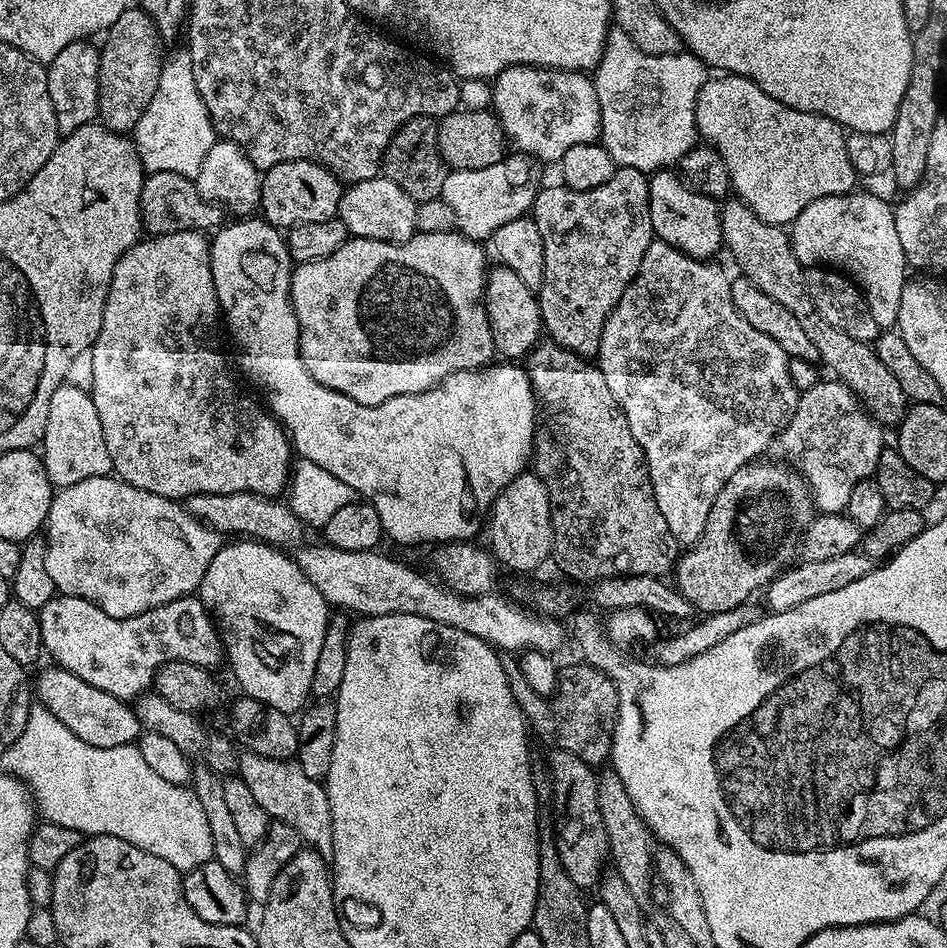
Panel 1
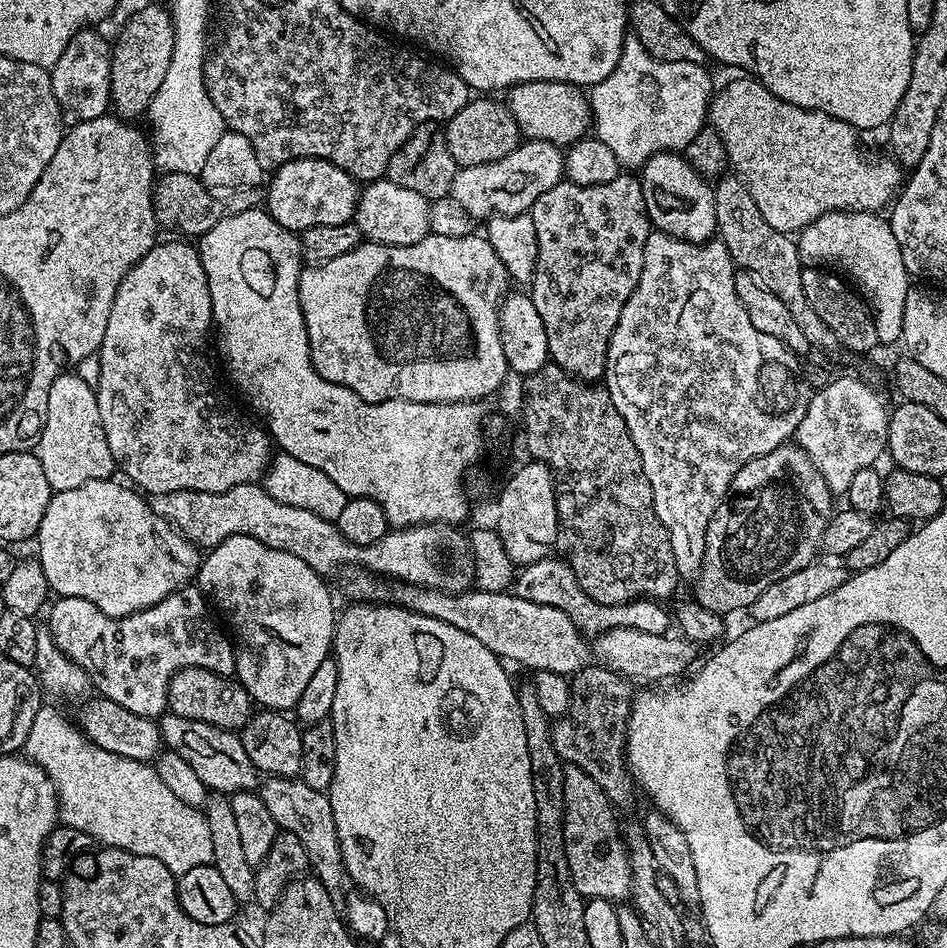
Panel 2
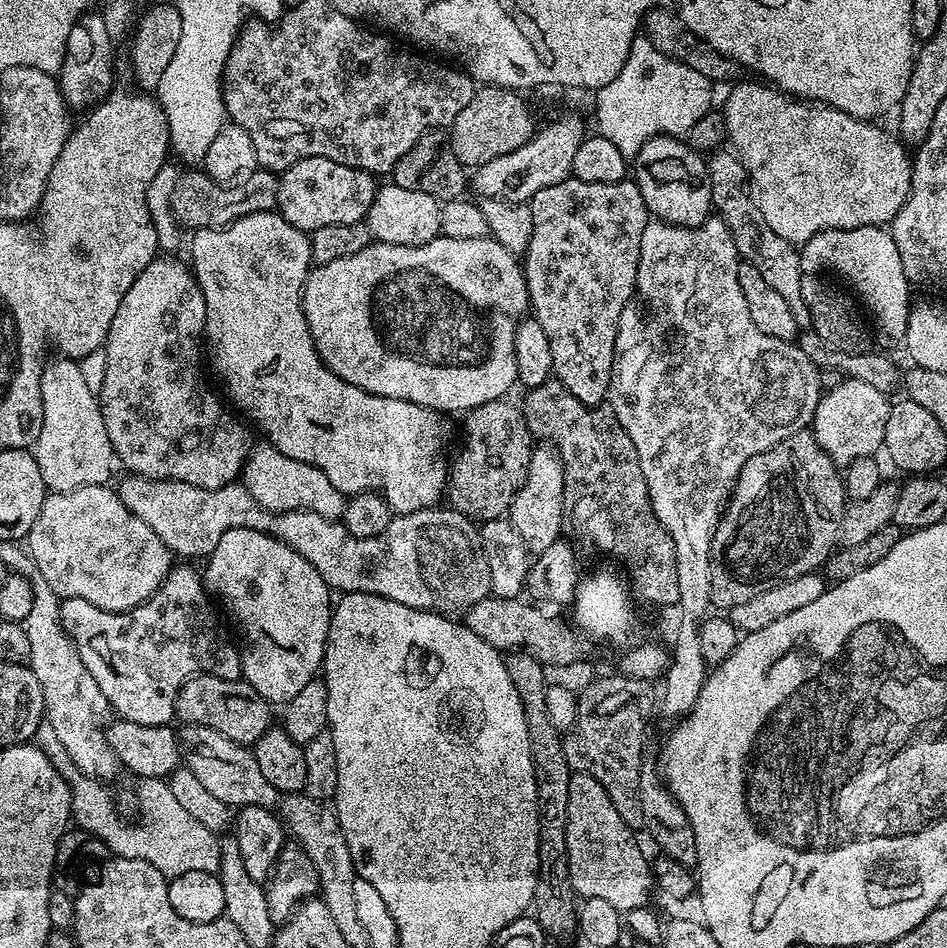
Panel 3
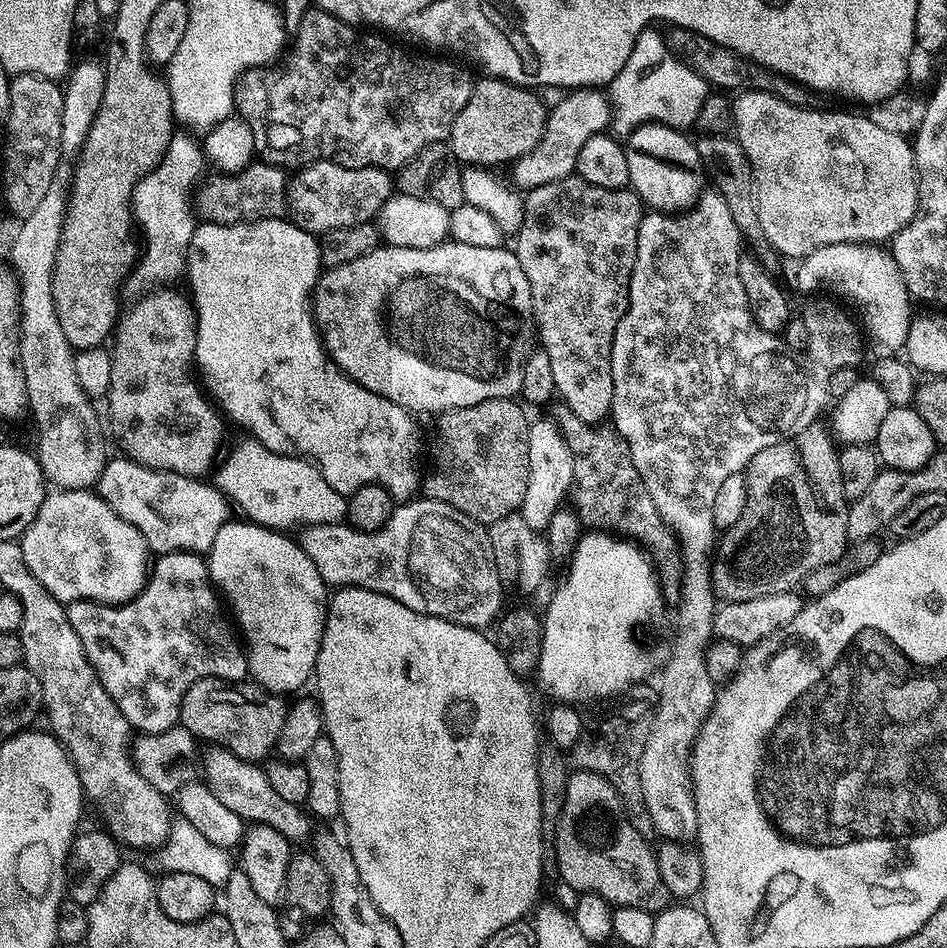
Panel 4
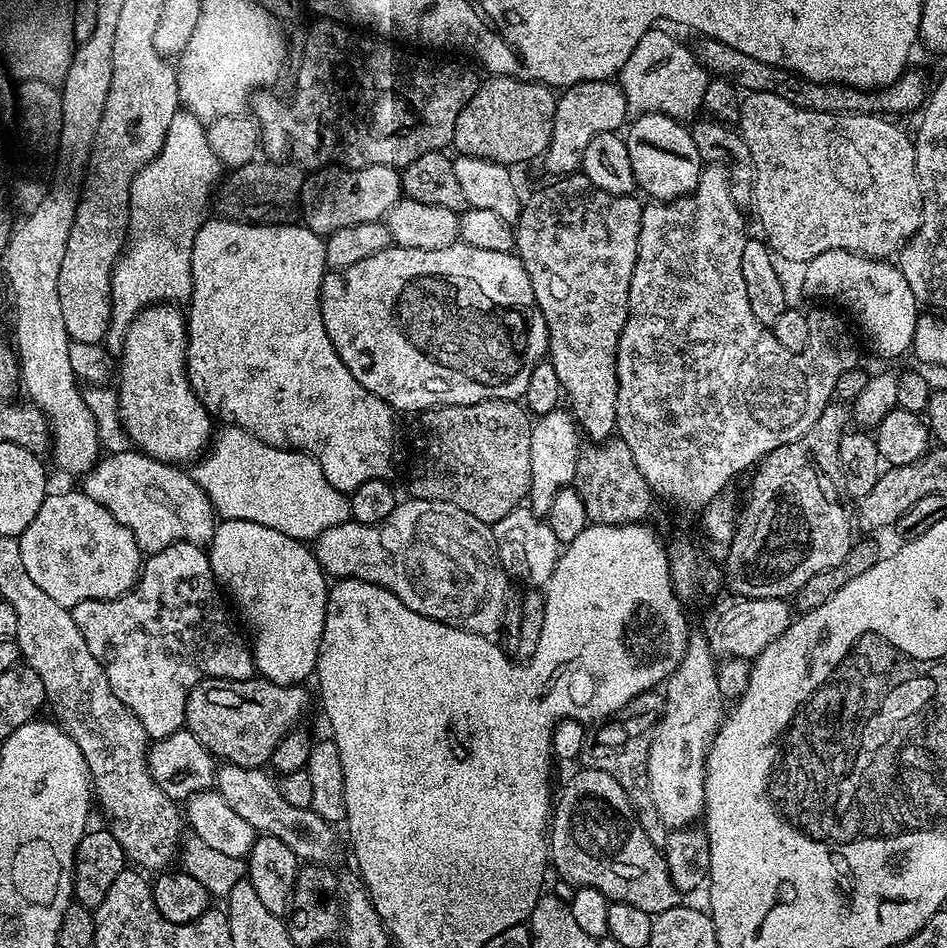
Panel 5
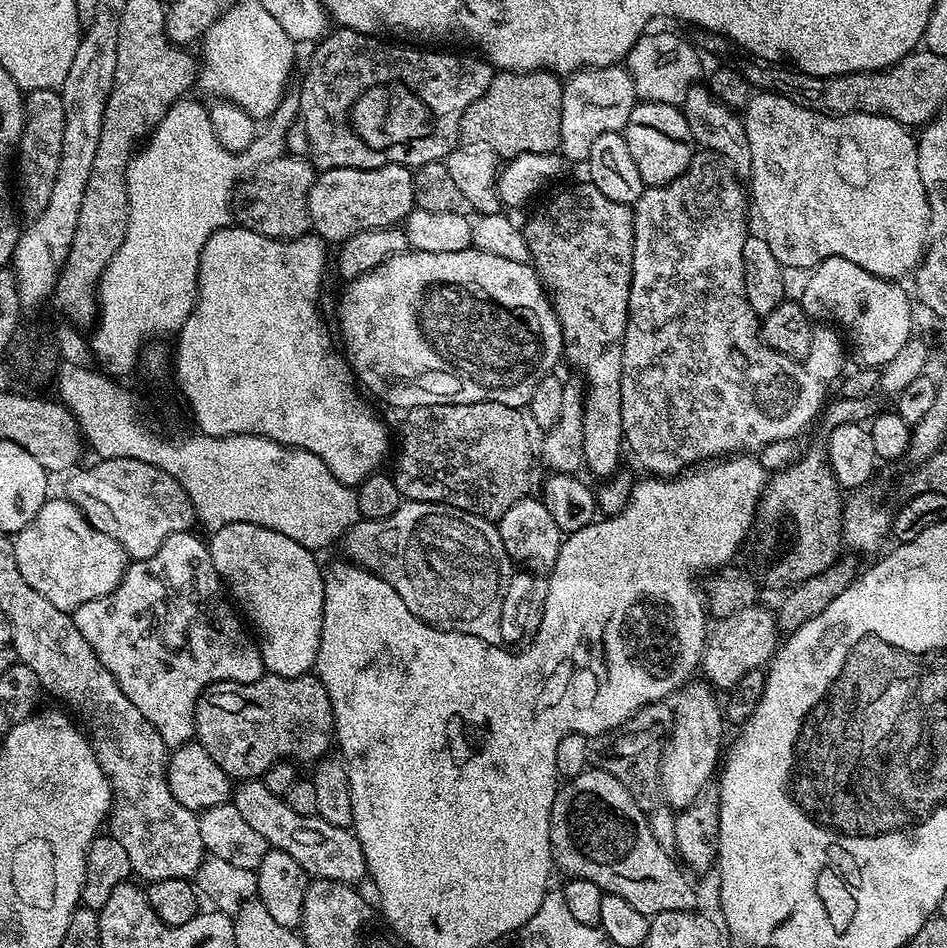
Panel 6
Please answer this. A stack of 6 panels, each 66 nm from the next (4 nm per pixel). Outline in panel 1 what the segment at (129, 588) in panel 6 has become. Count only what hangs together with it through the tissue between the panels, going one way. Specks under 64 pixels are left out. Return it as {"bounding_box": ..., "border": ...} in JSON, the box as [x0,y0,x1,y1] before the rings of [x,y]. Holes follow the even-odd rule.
{"bounding_box":[38,594,226,702],"border":[[[57,594],[38,610],[38,615],[45,653],[49,657],[52,655],[59,667],[82,678],[82,682],[90,682],[90,686],[98,686],[98,690],[106,690],[106,694],[114,694],[114,698],[125,702],[135,701],[137,696],[149,691],[156,683],[158,670],[166,662],[181,660],[216,670],[226,656],[224,641],[213,617],[196,594],[166,602],[154,610],[146,610],[130,618],[110,618],[110,614],[86,602],[86,598]]]}

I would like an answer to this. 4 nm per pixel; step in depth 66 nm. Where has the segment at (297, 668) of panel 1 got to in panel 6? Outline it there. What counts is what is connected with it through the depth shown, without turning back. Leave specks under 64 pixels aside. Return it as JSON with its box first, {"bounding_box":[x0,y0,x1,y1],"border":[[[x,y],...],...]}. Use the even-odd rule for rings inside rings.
{"bounding_box":[207,524,324,678],"border":[[[227,524],[224,528],[215,529],[211,536],[212,540],[209,539],[207,545],[214,570],[218,570],[225,589],[246,620],[248,615],[247,623],[254,629],[265,669],[282,678],[309,675],[316,666],[324,613],[324,572],[322,564],[320,568],[319,562],[312,557],[315,556],[313,549],[298,546],[294,538],[286,538],[286,534],[278,534],[278,530],[253,524]]]}

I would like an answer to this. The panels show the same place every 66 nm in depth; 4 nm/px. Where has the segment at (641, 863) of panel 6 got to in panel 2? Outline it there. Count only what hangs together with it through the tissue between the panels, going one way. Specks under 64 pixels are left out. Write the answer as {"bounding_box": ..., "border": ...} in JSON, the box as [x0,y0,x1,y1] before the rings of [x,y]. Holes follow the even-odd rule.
{"bounding_box":[562,765,632,902],"border":[[[567,765],[562,778],[562,802],[564,803],[564,849],[566,862],[570,862],[570,878],[574,886],[578,886],[578,894],[588,900],[610,900],[624,902],[632,895],[632,875],[630,874],[630,858],[628,848],[622,839],[622,828],[616,825],[617,813],[613,811],[614,805],[608,800],[601,786],[594,779],[580,770],[578,766]]]}

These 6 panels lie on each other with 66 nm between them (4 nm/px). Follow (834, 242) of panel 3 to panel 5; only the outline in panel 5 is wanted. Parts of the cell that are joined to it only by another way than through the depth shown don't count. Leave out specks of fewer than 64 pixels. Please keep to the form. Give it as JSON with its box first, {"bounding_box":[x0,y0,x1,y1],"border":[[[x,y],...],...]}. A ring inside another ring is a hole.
{"bounding_box":[803,248,918,356],"border":[[[831,248],[818,258],[803,265],[804,292],[808,296],[825,296],[837,300],[856,315],[860,328],[876,343],[884,356],[900,356],[911,349],[918,319],[918,301],[910,290],[910,282],[901,274],[895,263],[875,256],[863,256],[861,252],[847,252]]]}

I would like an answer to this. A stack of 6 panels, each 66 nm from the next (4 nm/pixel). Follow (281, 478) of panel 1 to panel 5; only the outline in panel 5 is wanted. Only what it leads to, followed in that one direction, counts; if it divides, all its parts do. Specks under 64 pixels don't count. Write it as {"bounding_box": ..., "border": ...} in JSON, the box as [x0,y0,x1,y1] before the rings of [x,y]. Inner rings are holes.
{"bounding_box":[115,302,214,466],"border":[[[172,302],[152,304],[149,308],[143,308],[134,318],[134,322],[130,322],[130,326],[124,335],[124,347],[118,353],[118,384],[120,380],[120,388],[117,387],[115,389],[115,394],[120,403],[120,421],[126,430],[133,449],[143,452],[144,455],[154,460],[160,460],[163,464],[188,466],[193,462],[199,461],[209,447],[210,441],[214,436],[214,431],[212,432],[212,420],[214,421],[214,416],[213,413],[205,408],[200,399],[196,397],[196,391],[192,389],[192,384],[188,381],[188,325],[186,323],[185,313],[183,311],[179,312],[176,308],[179,307]]]}

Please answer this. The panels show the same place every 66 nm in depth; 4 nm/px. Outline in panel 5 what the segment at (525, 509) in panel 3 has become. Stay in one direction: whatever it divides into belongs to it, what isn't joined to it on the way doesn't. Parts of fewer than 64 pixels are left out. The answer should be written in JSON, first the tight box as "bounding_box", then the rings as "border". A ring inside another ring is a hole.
{"bounding_box":[530,410,582,517],"border":[[[557,410],[536,416],[530,434],[530,470],[532,471],[532,491],[530,507],[537,516],[547,517],[554,498],[560,488],[569,487],[576,479],[576,467],[580,457],[582,432],[571,411]]]}

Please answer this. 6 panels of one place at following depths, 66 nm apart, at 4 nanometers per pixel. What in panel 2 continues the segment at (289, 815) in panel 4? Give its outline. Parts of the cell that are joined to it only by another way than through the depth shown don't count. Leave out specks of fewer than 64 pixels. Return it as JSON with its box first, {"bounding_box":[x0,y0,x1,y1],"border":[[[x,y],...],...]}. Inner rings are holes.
{"bounding_box":[158,711,257,793],"border":[[[165,711],[164,715],[159,717],[158,723],[163,747],[178,754],[178,758],[186,758],[186,762],[190,762],[191,768],[198,773],[198,778],[202,778],[204,785],[213,793],[250,792],[257,787],[256,767],[254,762],[250,762],[246,746],[242,746],[235,731],[210,726],[206,722],[190,718],[178,718],[178,714],[170,711]]]}

